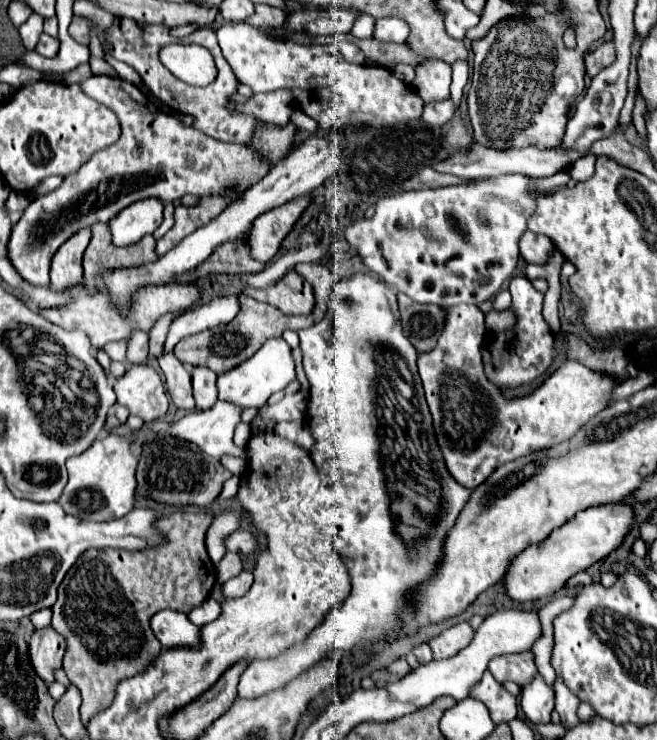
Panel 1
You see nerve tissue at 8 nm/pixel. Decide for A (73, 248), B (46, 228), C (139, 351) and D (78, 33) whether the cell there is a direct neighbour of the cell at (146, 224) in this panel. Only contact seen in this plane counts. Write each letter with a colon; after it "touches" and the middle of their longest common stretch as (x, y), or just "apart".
A: apart
B: touches (134, 202)
C: apart
D: apart

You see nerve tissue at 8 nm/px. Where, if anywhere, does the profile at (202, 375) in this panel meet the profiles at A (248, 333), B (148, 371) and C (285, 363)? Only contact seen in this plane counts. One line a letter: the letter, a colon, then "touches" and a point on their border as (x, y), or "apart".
A: touches (206, 367)
B: apart
C: touches (216, 388)

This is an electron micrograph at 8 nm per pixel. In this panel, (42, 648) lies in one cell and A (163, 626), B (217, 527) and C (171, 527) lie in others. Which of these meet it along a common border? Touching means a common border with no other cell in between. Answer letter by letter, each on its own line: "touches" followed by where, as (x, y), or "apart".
A: apart
B: apart
C: touches (66, 642)

